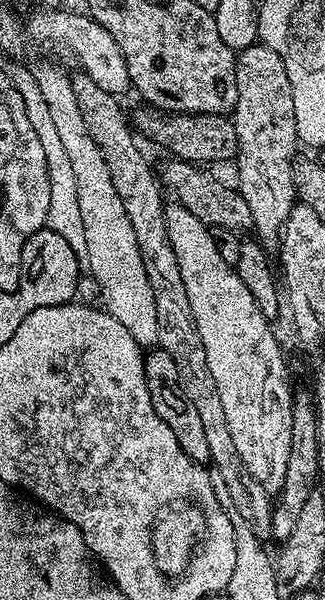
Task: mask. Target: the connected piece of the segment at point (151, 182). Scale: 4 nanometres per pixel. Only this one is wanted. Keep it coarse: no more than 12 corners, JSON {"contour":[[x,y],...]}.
{"contour":[[72,90],[140,246],[158,344],[208,437],[234,516],[271,539],[271,493],[232,442],[164,222],[119,97]]}

